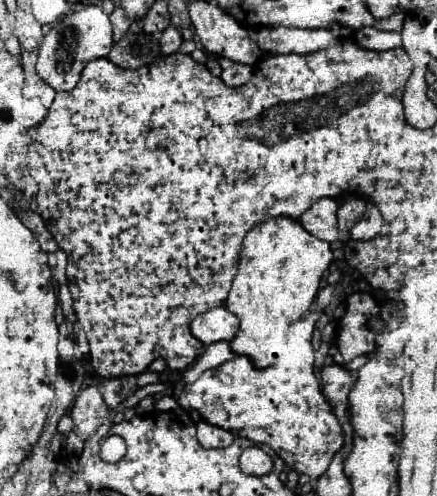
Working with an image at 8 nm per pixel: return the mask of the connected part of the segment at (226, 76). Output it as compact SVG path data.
M233 63L229 69L221 73L221 81L229 87L241 87L249 81L249 67L243 63Z

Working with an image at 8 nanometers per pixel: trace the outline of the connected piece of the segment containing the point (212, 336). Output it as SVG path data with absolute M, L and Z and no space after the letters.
M223 305L211 307L207 313L197 315L189 323L189 331L203 345L211 345L215 341L231 341L237 333L237 317L231 315Z

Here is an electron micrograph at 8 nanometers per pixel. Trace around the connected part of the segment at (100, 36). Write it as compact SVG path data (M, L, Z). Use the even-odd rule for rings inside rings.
M85 3L79 11L61 15L55 19L41 41L39 47L39 59L37 59L37 71L43 77L45 83L49 83L55 91L73 91L81 79L81 69L87 61L99 59L109 55L109 49L113 45L113 27L103 11L103 7Z

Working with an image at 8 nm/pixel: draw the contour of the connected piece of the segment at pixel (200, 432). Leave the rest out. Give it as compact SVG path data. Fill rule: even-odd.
M199 423L197 425L197 439L199 439L201 447L217 449L217 447L227 447L233 441L233 435L229 431L219 429L219 427L213 427L213 425L207 425L207 423Z

